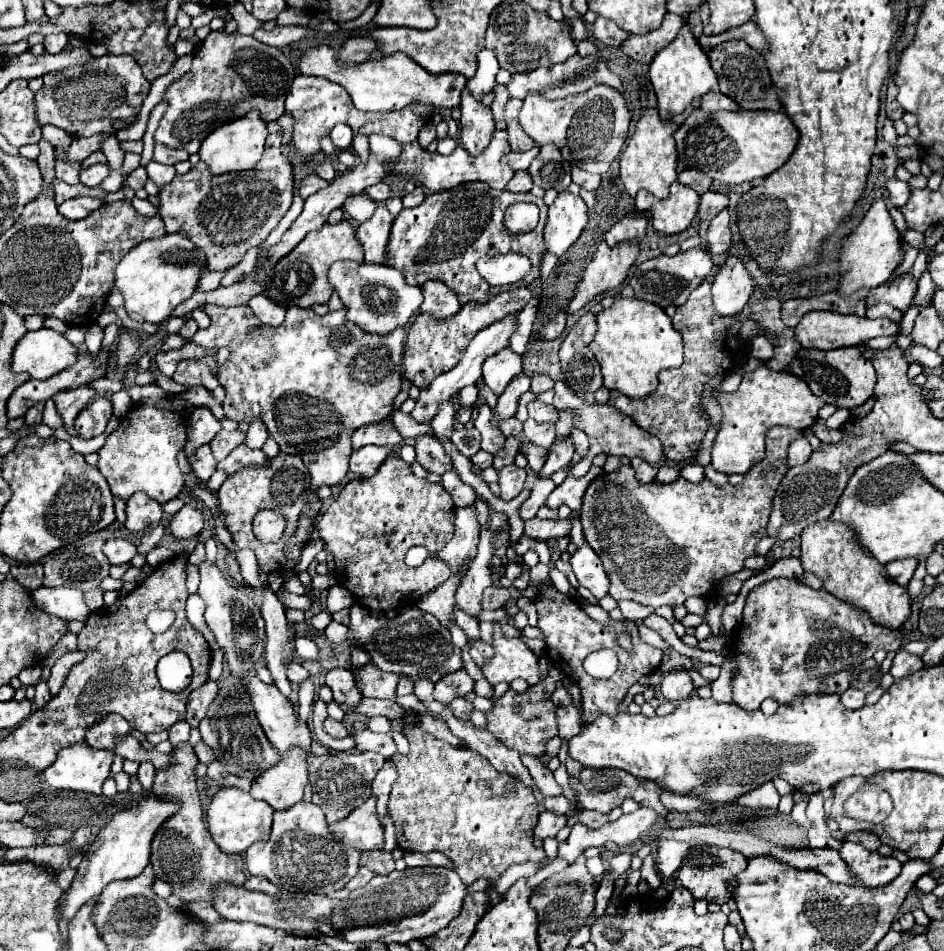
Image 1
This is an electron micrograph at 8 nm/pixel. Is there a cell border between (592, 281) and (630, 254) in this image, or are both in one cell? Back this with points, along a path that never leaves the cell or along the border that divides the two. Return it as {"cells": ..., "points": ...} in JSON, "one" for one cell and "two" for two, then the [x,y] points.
{"cells":"one","points":[[607,281]]}

